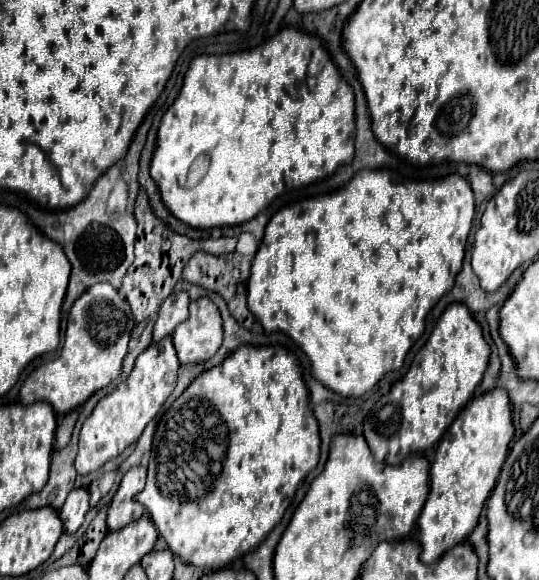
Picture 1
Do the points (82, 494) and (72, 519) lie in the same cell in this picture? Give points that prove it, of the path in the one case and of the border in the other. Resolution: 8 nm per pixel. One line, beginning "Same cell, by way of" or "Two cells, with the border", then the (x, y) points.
Same cell, by way of (74, 502)

